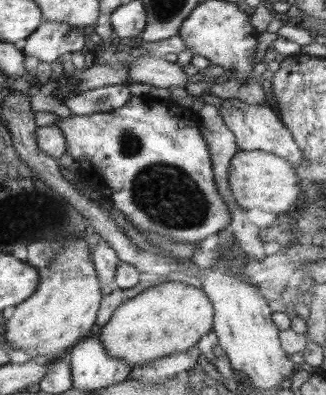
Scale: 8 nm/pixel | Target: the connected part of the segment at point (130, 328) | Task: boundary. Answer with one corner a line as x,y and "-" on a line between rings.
164,279
160,281
159,285
152,285
121,304
113,312
111,319
98,329
97,336
102,339
103,346
107,347
107,354
111,355
111,358
127,362
134,369
136,366
161,360
171,354
187,352
203,335
207,335
211,331
211,327
214,327
213,304
205,290
188,286
181,280
166,282

